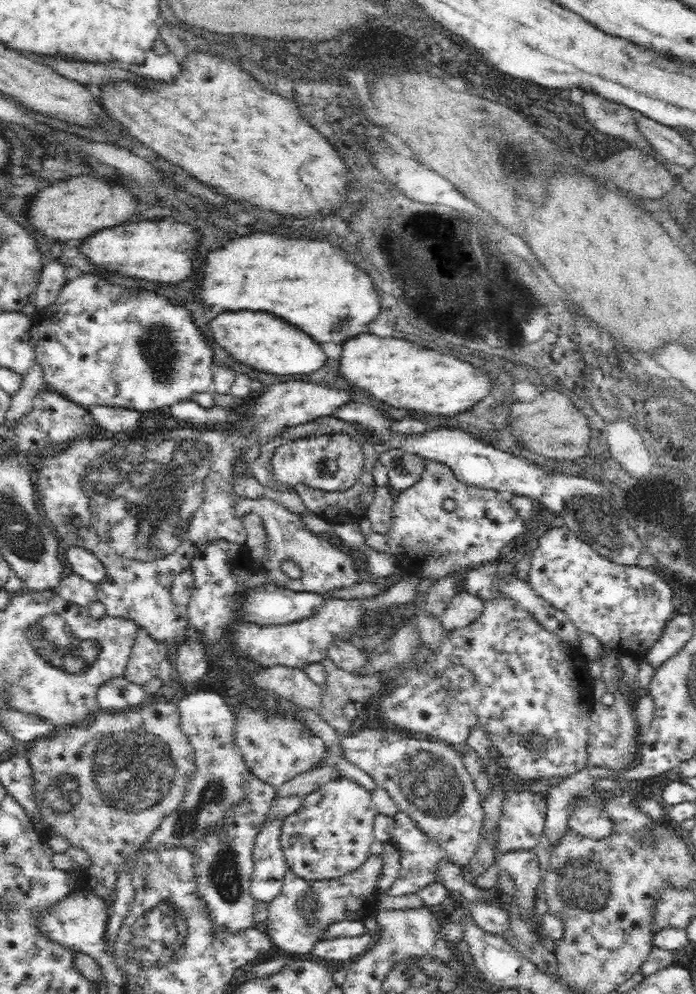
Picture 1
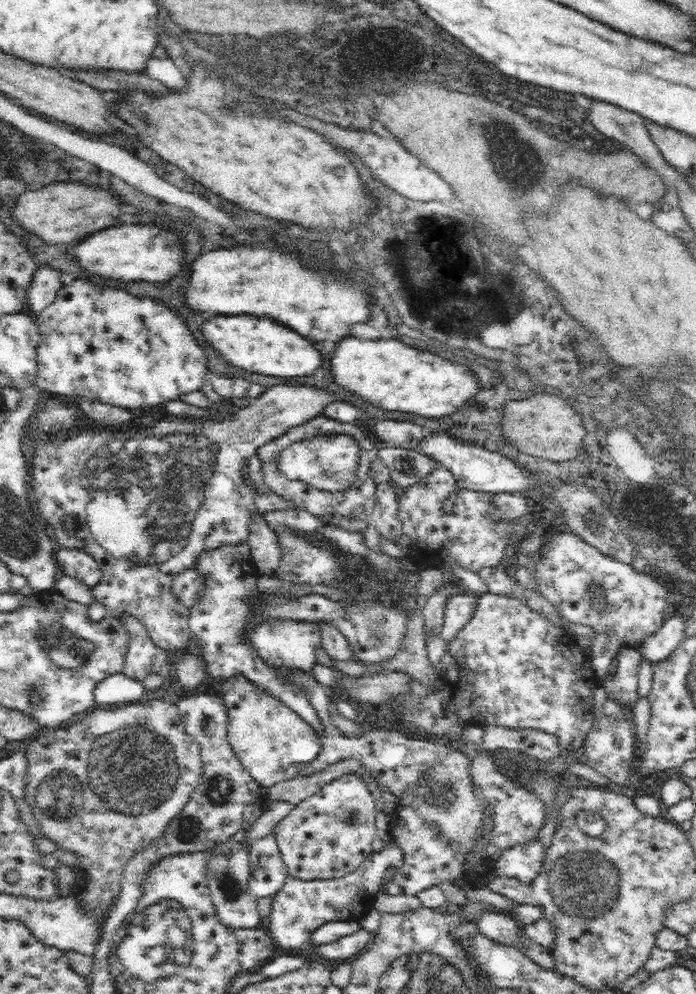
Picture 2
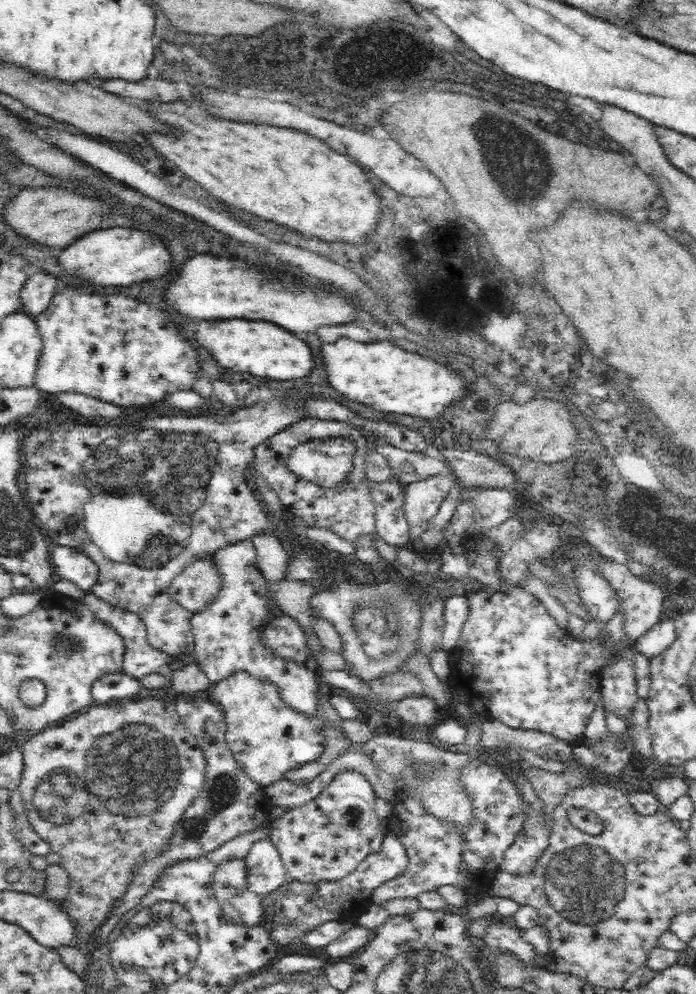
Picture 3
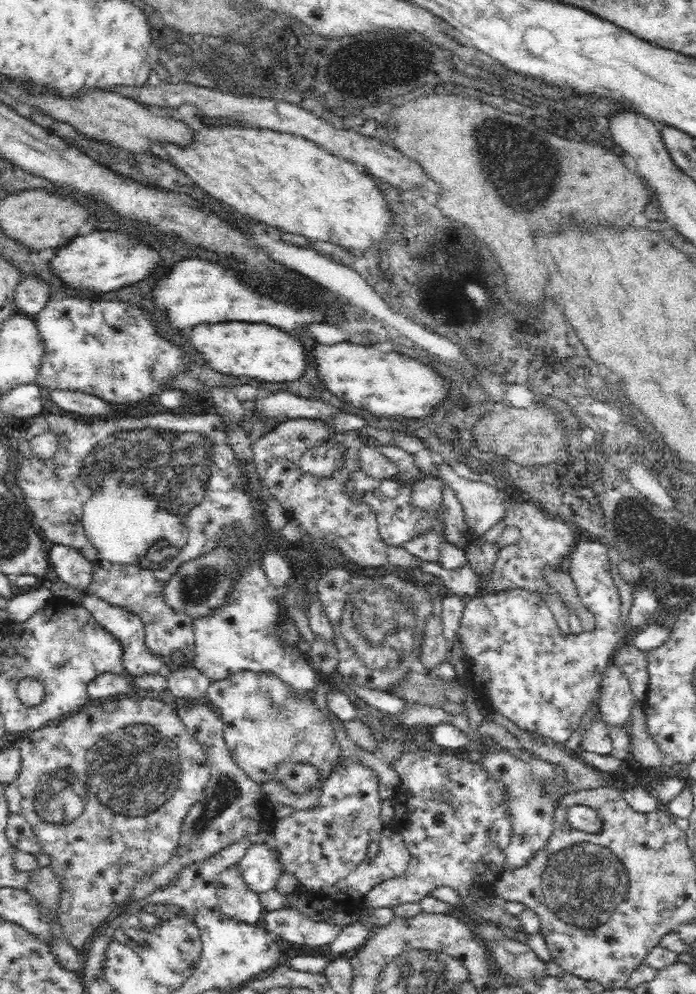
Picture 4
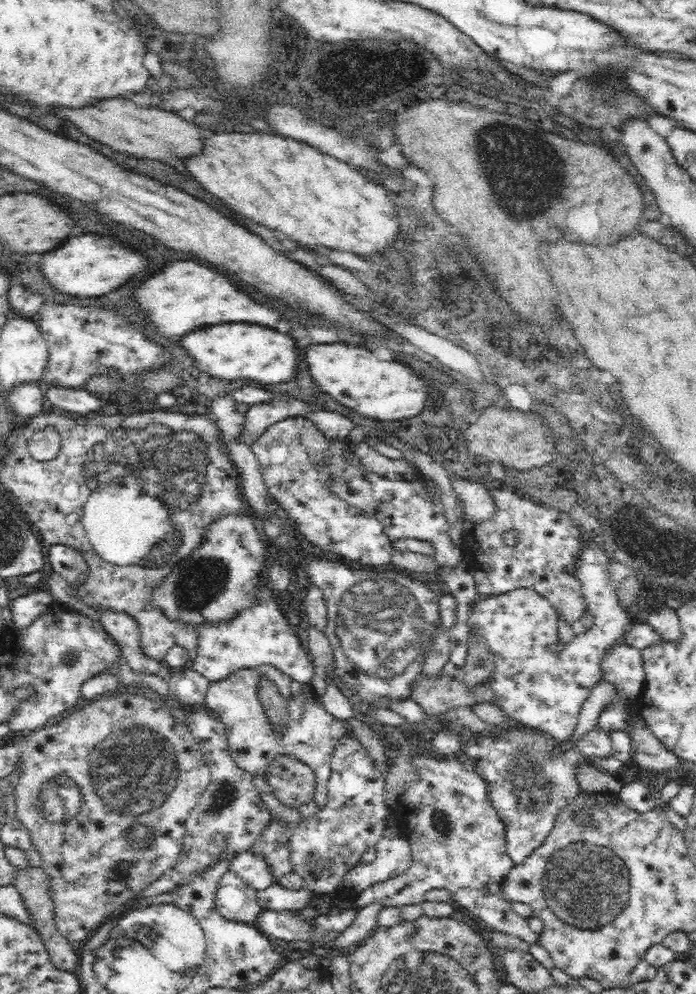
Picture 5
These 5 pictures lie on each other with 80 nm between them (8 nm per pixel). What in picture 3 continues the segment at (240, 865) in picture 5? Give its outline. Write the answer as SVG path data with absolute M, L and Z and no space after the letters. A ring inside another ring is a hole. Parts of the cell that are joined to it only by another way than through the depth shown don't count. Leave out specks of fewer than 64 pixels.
M268 838L253 844L242 863L246 869L246 884L251 894L268 894L288 878L280 853Z

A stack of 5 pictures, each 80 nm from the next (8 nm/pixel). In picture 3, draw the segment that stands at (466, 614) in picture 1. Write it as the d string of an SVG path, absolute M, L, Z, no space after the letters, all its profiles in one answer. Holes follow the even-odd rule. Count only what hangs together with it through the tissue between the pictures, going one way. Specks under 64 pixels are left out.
M454 595L443 601L443 650L451 652L457 645L466 614L467 597Z

